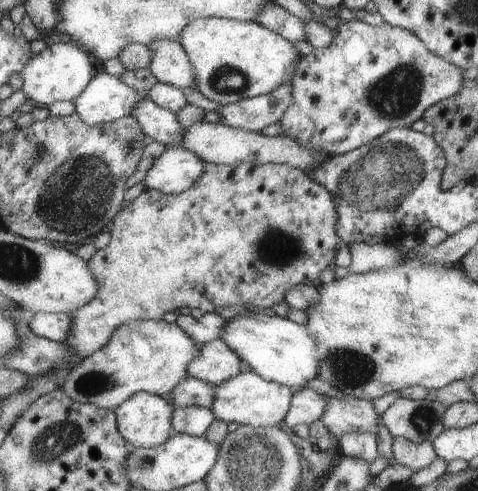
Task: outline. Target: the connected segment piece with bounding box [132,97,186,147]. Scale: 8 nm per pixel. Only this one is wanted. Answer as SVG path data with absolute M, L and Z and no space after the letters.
M148 97L136 104L132 116L138 120L150 141L161 142L166 147L176 147L184 138L186 129L175 113L158 106Z

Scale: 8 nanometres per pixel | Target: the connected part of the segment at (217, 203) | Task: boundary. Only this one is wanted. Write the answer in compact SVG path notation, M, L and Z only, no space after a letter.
M246 162L238 165L218 165L216 163L208 163L207 170L204 170L195 185L190 189L184 190L178 194L164 194L159 190L144 189L141 194L136 197L128 205L122 209L118 216L113 220L112 242L103 249L98 249L96 254L89 260L92 270L95 270L96 276L100 279L100 292L95 300L90 304L80 308L78 312L72 313L74 316L74 328L72 334L68 334L68 338L64 340L64 344L72 346L82 358L80 362L90 358L99 350L103 349L115 336L116 330L121 326L135 320L160 320L166 312L174 312L182 306L188 308L200 308L202 312L212 313L218 308L226 308L226 306L248 306L253 310L261 310L263 308L272 308L274 304L278 304L284 300L284 294L299 284L312 285L318 279L322 270L326 269L328 264L334 262L336 258L336 246L340 242L338 233L339 211L337 194L328 187L322 186L319 182L314 182L307 174L296 167L286 164L274 165Z

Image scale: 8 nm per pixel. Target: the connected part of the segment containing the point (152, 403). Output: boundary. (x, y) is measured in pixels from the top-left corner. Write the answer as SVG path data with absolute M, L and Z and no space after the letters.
M139 391L117 408L120 430L133 447L163 445L172 433L175 406L167 396Z

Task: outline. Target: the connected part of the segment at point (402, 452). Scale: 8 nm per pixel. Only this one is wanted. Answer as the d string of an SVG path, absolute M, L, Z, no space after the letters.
M394 437L392 450L395 462L408 466L413 473L432 464L437 456L432 443L414 444L402 437Z

